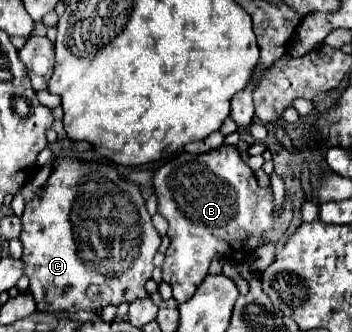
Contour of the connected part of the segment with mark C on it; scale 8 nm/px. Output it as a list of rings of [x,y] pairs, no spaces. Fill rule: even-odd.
[[[60,158],[60,160],[58,160],[58,162],[56,162],[56,166],[54,166],[54,172],[52,172],[52,174],[50,174],[50,178],[48,178],[48,182],[46,182],[46,186],[44,186],[44,188],[42,188],[42,190],[40,190],[40,194],[38,194],[38,196],[36,196],[36,198],[34,198],[34,200],[32,200],[32,202],[28,202],[28,204],[26,204],[26,208],[24,208],[24,214],[22,214],[22,234],[20,234],[20,242],[22,242],[22,246],[24,246],[24,254],[22,254],[22,262],[24,262],[24,266],[26,266],[26,268],[24,268],[24,274],[26,274],[26,276],[28,276],[28,278],[30,278],[30,294],[32,294],[32,296],[34,296],[34,300],[36,300],[36,308],[38,308],[38,310],[42,310],[42,312],[76,312],[76,310],[86,310],[86,312],[96,312],[96,314],[98,314],[98,312],[100,312],[100,310],[102,310],[102,308],[106,308],[106,306],[108,306],[108,304],[114,304],[114,306],[118,306],[118,304],[122,304],[122,302],[128,302],[128,304],[130,304],[130,302],[132,302],[132,300],[138,300],[138,298],[144,298],[144,296],[148,296],[148,292],[146,292],[146,288],[144,288],[144,284],[146,284],[146,282],[148,282],[148,280],[150,280],[150,278],[152,278],[152,270],[154,270],[154,264],[152,264],[152,260],[154,260],[154,254],[156,254],[156,252],[158,252],[158,246],[160,246],[160,234],[158,234],[158,232],[156,232],[156,228],[154,228],[154,226],[152,226],[152,220],[150,220],[150,214],[148,214],[148,212],[146,212],[146,206],[144,206],[144,198],[142,198],[142,194],[140,194],[140,190],[138,190],[138,186],[136,186],[136,184],[134,184],[134,182],[128,182],[128,184],[126,184],[126,182],[124,182],[124,180],[122,180],[122,178],[120,178],[120,176],[118,176],[118,174],[116,174],[116,170],[114,170],[114,168],[112,168],[112,166],[106,166],[106,164],[100,164],[100,166],[94,166],[94,164],[84,164],[84,162],[74,162],[74,160],[70,160],[70,158]],[[88,220],[92,220],[92,222],[94,222],[94,224],[96,224],[96,232],[98,232],[98,238],[92,238],[92,230],[86,230],[86,222],[88,222]]]

